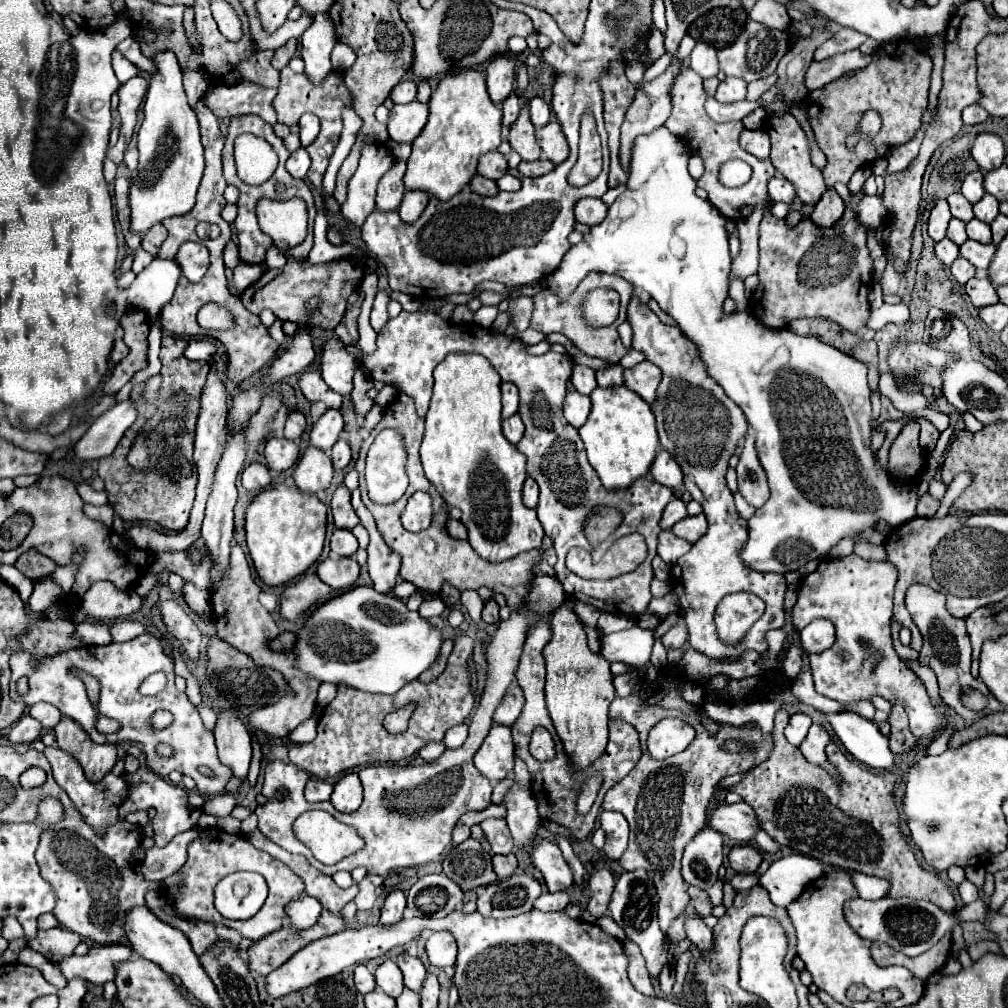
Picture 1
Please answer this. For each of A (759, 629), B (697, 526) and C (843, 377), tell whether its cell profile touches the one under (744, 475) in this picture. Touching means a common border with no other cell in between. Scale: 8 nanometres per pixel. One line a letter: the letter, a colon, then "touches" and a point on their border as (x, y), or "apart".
A: touches (742, 439)
B: apart
C: touches (762, 468)

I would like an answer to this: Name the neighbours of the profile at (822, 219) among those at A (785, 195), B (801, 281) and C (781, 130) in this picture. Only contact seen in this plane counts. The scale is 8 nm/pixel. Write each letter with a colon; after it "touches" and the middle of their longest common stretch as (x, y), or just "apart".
A: apart
B: touches (828, 227)
C: touches (822, 195)

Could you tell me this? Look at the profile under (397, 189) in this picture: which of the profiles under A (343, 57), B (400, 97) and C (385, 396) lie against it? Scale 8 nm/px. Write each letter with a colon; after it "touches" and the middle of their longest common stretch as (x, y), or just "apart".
A: apart
B: apart
C: apart

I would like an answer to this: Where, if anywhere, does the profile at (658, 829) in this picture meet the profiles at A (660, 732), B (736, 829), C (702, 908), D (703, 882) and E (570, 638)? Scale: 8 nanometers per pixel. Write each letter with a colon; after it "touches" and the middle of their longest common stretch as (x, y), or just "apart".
A: touches (676, 753)
B: touches (706, 814)
C: touches (688, 896)
D: touches (683, 852)
E: touches (609, 706)

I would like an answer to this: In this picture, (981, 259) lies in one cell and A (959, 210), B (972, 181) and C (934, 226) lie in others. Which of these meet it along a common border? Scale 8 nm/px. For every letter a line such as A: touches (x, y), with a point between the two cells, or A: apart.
A: apart
B: apart
C: apart

